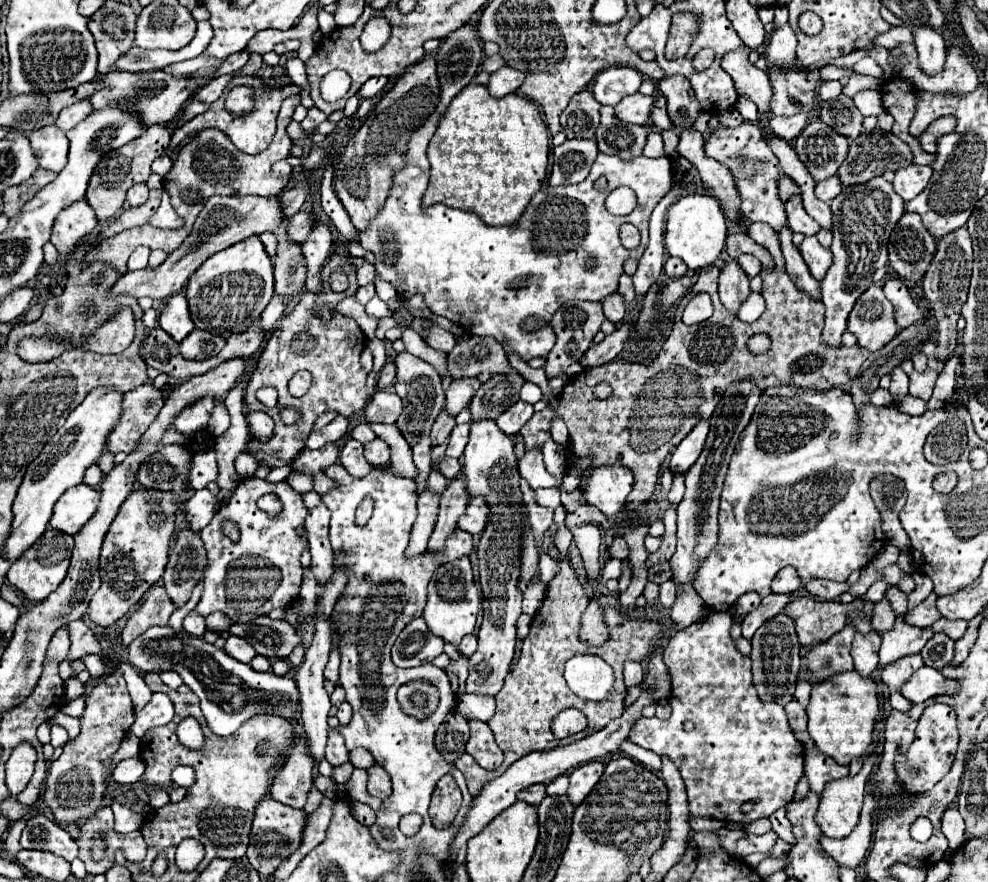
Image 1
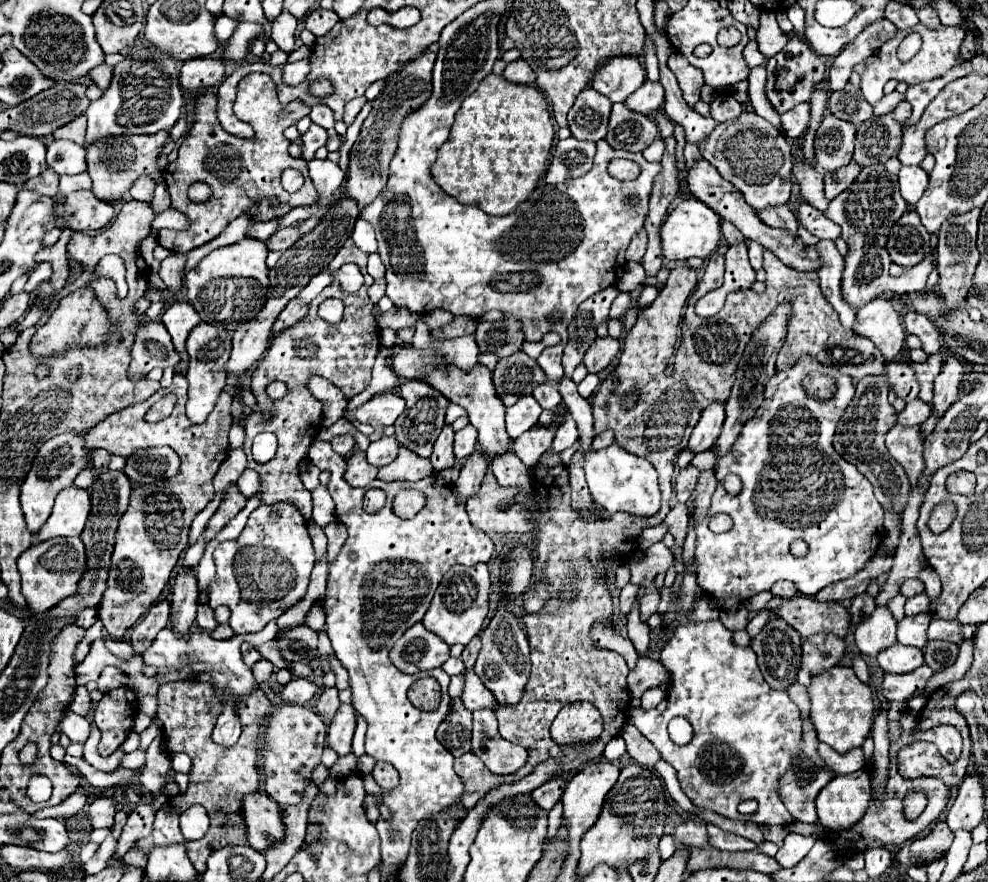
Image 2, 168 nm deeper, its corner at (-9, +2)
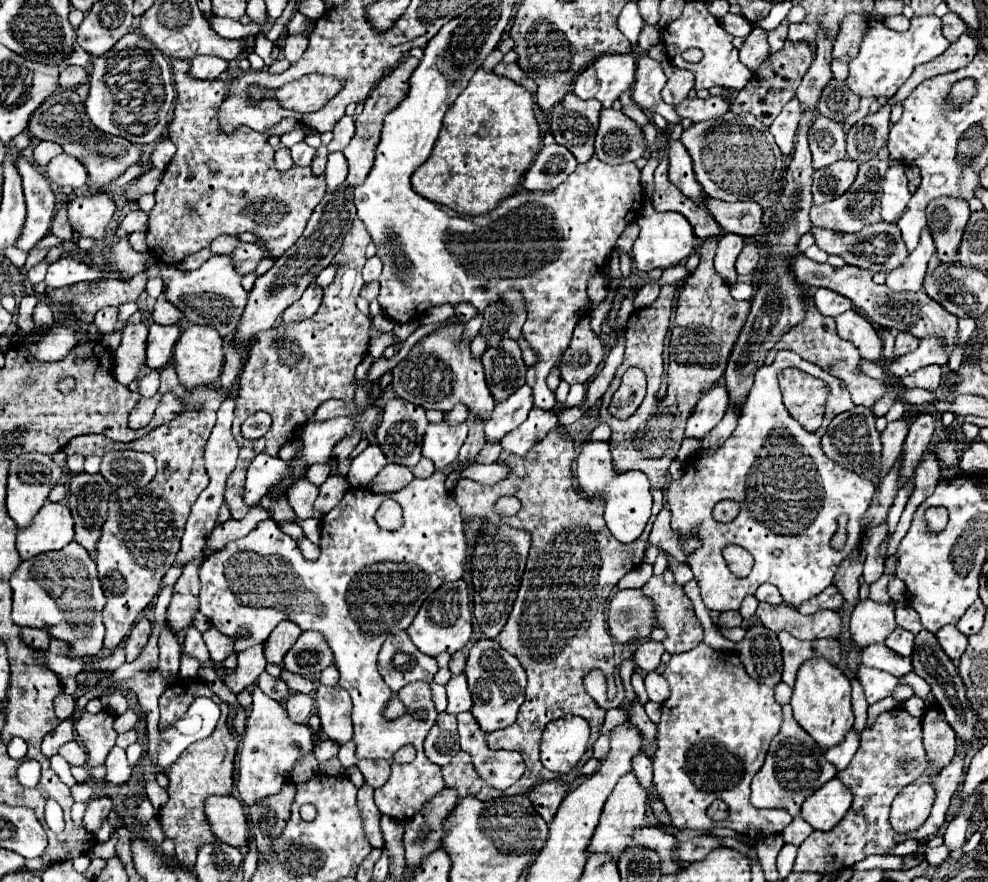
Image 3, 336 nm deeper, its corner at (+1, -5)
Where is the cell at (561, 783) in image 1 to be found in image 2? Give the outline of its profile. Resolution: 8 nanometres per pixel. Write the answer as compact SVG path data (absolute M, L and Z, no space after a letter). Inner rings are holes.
M561 801L559 803L555 803L555 807L549 811L549 833L547 833L547 839L551 837L551 835L555 835L555 831L557 831L557 827L563 823L563 805L561 805Z

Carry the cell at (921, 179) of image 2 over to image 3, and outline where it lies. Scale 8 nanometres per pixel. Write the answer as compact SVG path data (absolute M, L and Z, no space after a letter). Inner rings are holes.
M901 164L889 166L881 192L881 218L885 222L897 222L911 198L911 192L907 190L907 176Z

